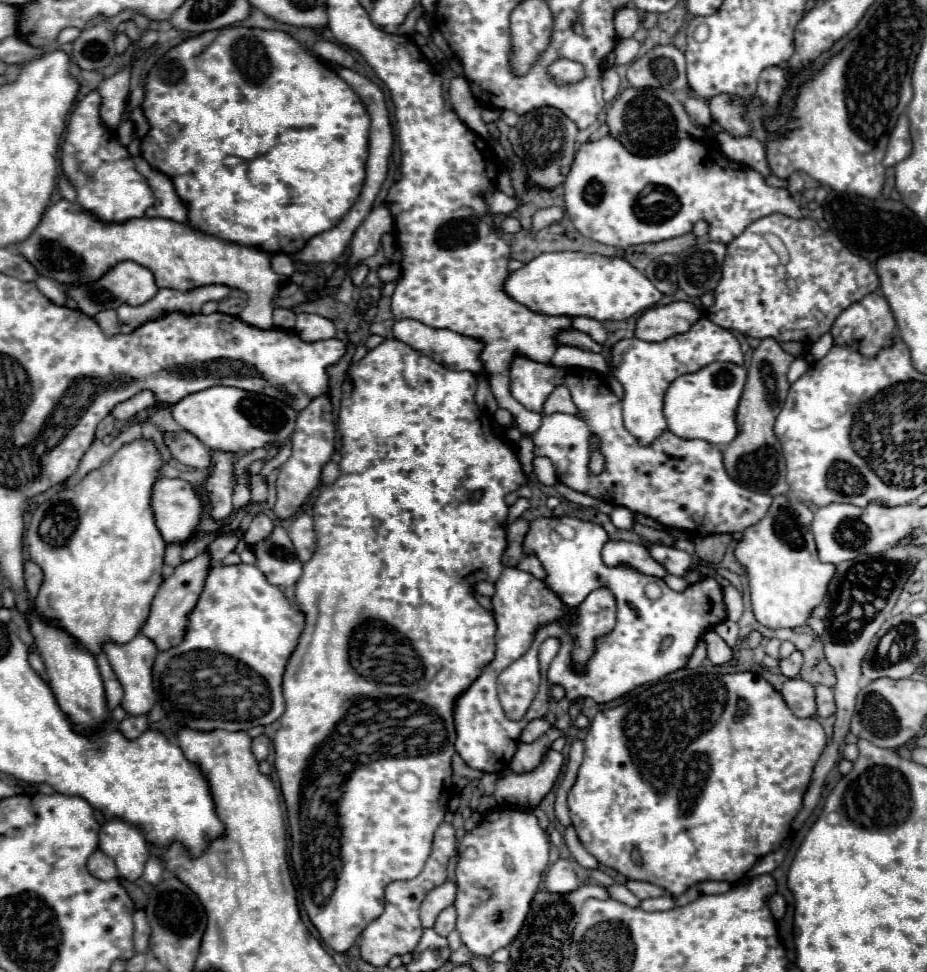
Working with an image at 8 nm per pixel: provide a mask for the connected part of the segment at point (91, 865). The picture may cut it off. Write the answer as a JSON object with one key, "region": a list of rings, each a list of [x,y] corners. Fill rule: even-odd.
{"region":[[[95,850],[89,856],[87,868],[99,880],[113,880],[113,878],[117,878],[117,868],[115,868],[113,860],[109,856],[105,856],[101,850]]]}

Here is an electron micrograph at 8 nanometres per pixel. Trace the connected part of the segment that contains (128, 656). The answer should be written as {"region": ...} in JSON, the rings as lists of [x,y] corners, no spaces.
{"region":[[[137,634],[133,640],[129,640],[127,644],[115,644],[115,642],[105,642],[103,650],[119,678],[119,682],[123,684],[125,696],[121,706],[125,708],[127,714],[147,714],[151,710],[151,706],[155,704],[155,692],[153,692],[153,682],[151,682],[151,668],[157,656],[157,646],[153,644],[153,640],[149,640],[145,634]]]}

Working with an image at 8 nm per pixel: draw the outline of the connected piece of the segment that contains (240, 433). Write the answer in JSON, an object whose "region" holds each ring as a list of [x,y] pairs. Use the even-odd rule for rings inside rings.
{"region":[[[213,386],[179,400],[173,406],[173,418],[211,450],[247,454],[269,444],[283,446],[295,430],[297,412],[285,402],[271,400],[263,394],[245,392],[241,388],[229,386]]]}

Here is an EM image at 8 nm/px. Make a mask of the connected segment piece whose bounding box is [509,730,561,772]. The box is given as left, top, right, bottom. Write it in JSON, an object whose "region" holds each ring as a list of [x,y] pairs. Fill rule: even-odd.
{"region":[[[551,730],[551,732],[541,734],[535,742],[529,742],[529,744],[519,742],[519,748],[517,748],[509,768],[515,770],[515,772],[529,772],[529,770],[533,770],[541,762],[543,754],[549,750],[553,740],[557,740],[559,736],[561,736],[559,732],[553,734],[553,730]]]}

